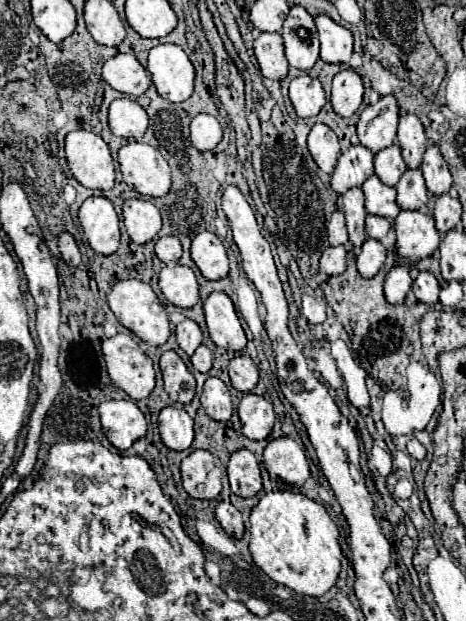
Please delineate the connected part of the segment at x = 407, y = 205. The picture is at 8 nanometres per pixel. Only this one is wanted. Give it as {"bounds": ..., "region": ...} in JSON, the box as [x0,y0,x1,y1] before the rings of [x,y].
{"bounds":[396,169,428,209],"region":[[[408,169],[396,185],[398,205],[402,209],[424,209],[428,201],[428,189],[422,177],[422,169]]]}

